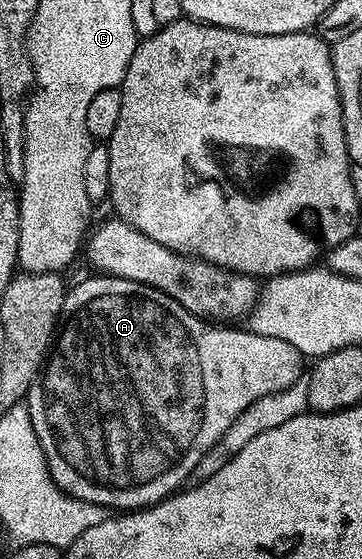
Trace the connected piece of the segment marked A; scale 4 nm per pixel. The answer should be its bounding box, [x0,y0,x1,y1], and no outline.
[26,273,306,513]

